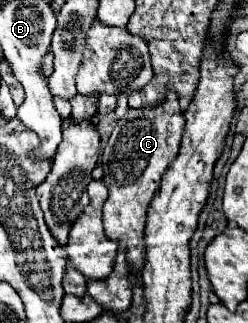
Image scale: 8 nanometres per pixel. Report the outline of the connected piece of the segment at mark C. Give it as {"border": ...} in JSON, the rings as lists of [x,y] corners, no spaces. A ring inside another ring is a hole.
{"border":[[[169,91],[165,103],[157,109],[129,109],[127,115],[113,127],[113,133],[101,155],[101,181],[109,187],[109,197],[103,205],[105,235],[119,245],[127,245],[127,265],[135,275],[141,273],[143,265],[145,209],[153,201],[165,171],[179,153],[183,129],[185,119],[179,109],[177,93]]]}

